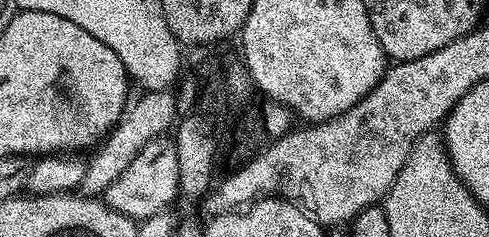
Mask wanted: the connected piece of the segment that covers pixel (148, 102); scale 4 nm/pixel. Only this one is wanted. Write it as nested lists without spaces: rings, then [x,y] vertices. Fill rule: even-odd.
[[[155,89],[140,94],[142,97],[137,102],[134,100],[128,106],[126,112],[121,114],[120,121],[109,130],[94,152],[95,155],[86,162],[86,167],[79,189],[84,196],[102,196],[105,189],[113,182],[119,174],[126,169],[127,163],[134,155],[148,143],[153,137],[160,136],[166,132],[165,129],[178,120],[176,111],[176,99],[172,92]]]

